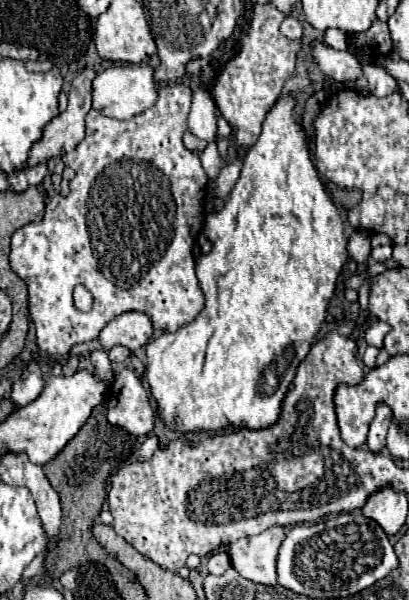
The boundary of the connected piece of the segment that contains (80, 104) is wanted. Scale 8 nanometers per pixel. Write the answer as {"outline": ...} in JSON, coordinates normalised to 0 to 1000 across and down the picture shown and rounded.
{"outline":[[[208,115],[198,118],[183,132],[178,132],[178,142],[174,142],[174,152],[169,152],[169,175],[154,188],[134,192],[110,212],[105,212],[105,225],[100,232],[76,245],[71,252],[71,265],[61,272],[56,282],[42,282],[42,285],[61,285],[61,282],[76,282],[95,272],[115,272],[120,265],[134,265],[134,262],[149,262],[169,252],[178,252],[198,232],[208,228],[208,192],[213,185],[222,185],[222,135],[232,132],[232,118],[227,115]]]}

